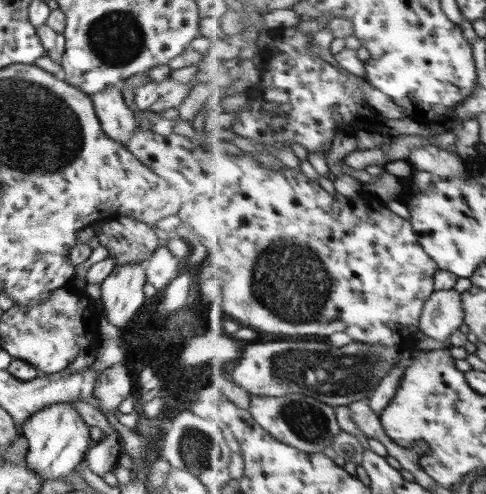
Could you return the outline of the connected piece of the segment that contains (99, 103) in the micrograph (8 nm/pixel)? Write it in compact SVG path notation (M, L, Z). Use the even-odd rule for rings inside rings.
M121 84L108 85L91 98L98 120L108 138L126 145L133 137L138 124L134 113L122 97Z

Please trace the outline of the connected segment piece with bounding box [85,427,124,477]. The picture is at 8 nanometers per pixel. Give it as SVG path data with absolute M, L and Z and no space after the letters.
M117 427L114 429L116 431L111 435L105 435L96 446L88 450L85 456L92 472L101 477L119 464L118 459L123 453L124 443L120 429L117 429Z

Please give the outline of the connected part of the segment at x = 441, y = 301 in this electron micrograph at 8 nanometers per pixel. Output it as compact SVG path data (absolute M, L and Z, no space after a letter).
M438 290L425 304L420 329L432 339L446 341L460 331L462 324L467 324L462 292Z

